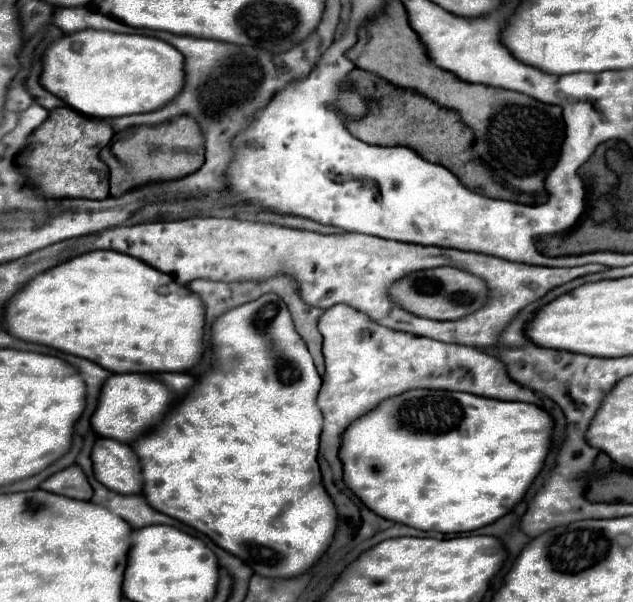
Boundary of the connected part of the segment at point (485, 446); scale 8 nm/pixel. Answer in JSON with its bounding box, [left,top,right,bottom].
[339,390,553,534]

